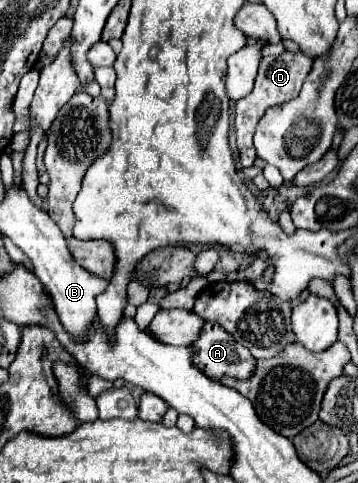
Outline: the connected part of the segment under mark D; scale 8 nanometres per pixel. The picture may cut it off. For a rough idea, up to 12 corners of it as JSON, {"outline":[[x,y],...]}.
{"outline":[[285,51],[261,59],[253,91],[235,105],[241,167],[271,105],[301,91],[313,61]]}

